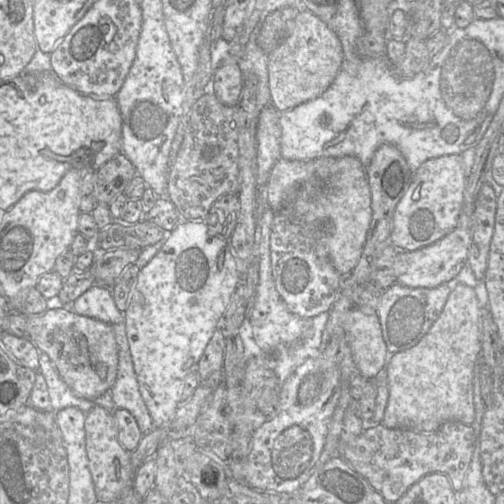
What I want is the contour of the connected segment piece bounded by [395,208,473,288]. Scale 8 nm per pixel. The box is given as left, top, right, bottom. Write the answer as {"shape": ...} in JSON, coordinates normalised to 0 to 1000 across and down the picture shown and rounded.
{"shape":[[[919,419],[913,423],[905,450],[887,466],[867,476],[865,480],[837,490],[823,498],[792,496],[784,518],[784,542],[788,550],[786,562],[813,569],[813,571],[863,571],[875,563],[905,560],[903,552],[923,526],[929,526],[929,502],[937,478],[938,462],[938,425],[925,425]]]}

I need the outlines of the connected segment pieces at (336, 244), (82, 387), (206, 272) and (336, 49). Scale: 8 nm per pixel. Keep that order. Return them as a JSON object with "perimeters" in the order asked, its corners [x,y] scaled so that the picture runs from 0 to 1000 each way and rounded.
{"perimeters":[[[[700,310],[605,319],[556,313],[532,355],[530,405],[552,421],[575,397],[597,437],[651,440],[651,508],[677,548],[690,546],[712,518],[738,433],[736,381],[714,317]]],[[[101,603],[83,623],[50,625],[58,673],[77,698],[89,698],[143,778],[188,794],[216,776],[234,734],[234,685],[220,645],[149,621],[137,607]]],[[[357,431],[357,440],[339,458],[337,470],[331,474],[317,498],[296,518],[290,528],[278,534],[270,562],[256,591],[254,611],[248,619],[244,619],[248,631],[252,675],[276,764],[276,776],[298,819],[298,825],[302,827],[306,849],[323,845],[345,827],[357,802],[361,770],[367,752],[379,738],[389,736],[393,720],[405,700],[409,687],[413,685],[413,679],[421,671],[427,655],[437,647],[437,635],[440,633],[456,601],[462,581],[482,554],[482,548],[478,548],[470,536],[468,516],[454,486],[454,476],[438,470],[427,458],[423,448],[413,446],[413,438],[413,433],[369,437]]],[[[597,14],[589,32],[571,46],[556,85],[532,105],[532,165],[538,204],[554,222],[579,216],[639,188],[665,157],[681,121],[679,89],[669,69],[619,24]]]]}

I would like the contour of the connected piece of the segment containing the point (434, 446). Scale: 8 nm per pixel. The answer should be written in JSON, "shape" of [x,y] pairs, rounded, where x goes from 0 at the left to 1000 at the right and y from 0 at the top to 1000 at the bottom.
{"shape":[[[887,835],[863,857],[837,861],[804,849],[768,849],[758,841],[728,847],[704,873],[690,881],[675,879],[673,903],[720,948],[736,966],[750,974],[770,996],[790,996],[810,970],[837,946],[855,938],[889,942],[903,976],[911,976],[919,962],[927,935],[937,915],[942,891],[942,859],[935,843],[915,837]]]}

